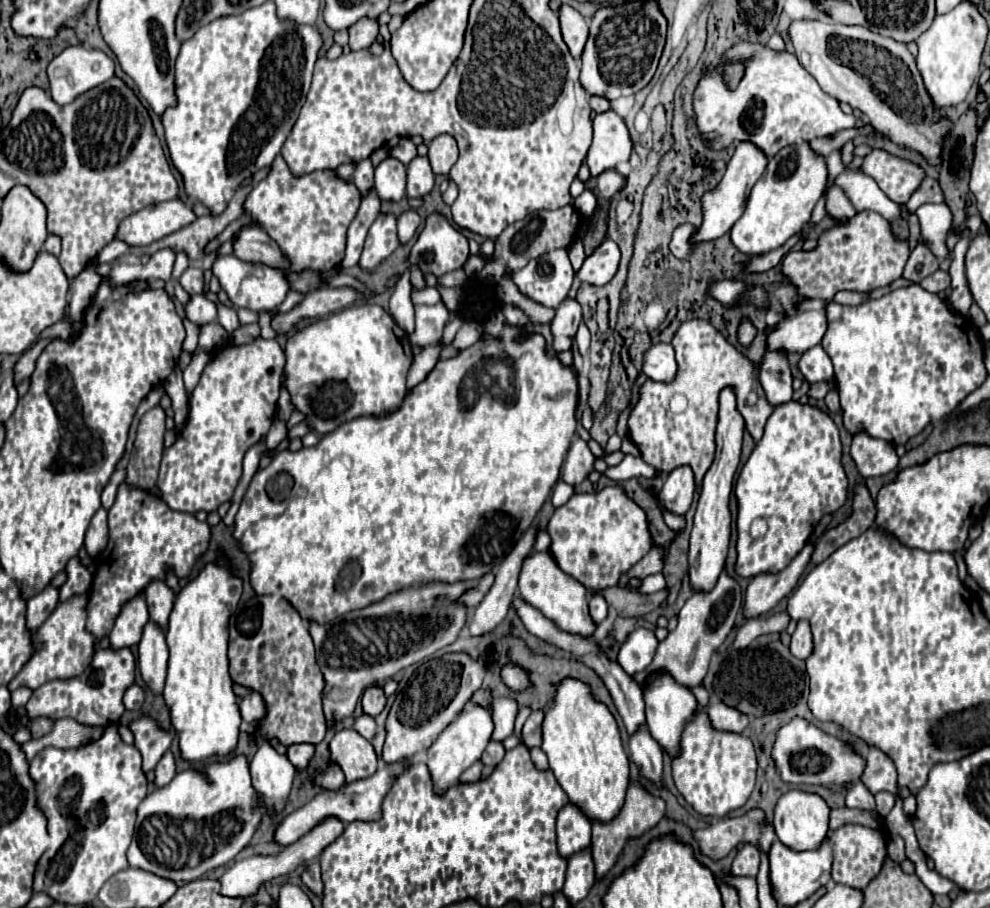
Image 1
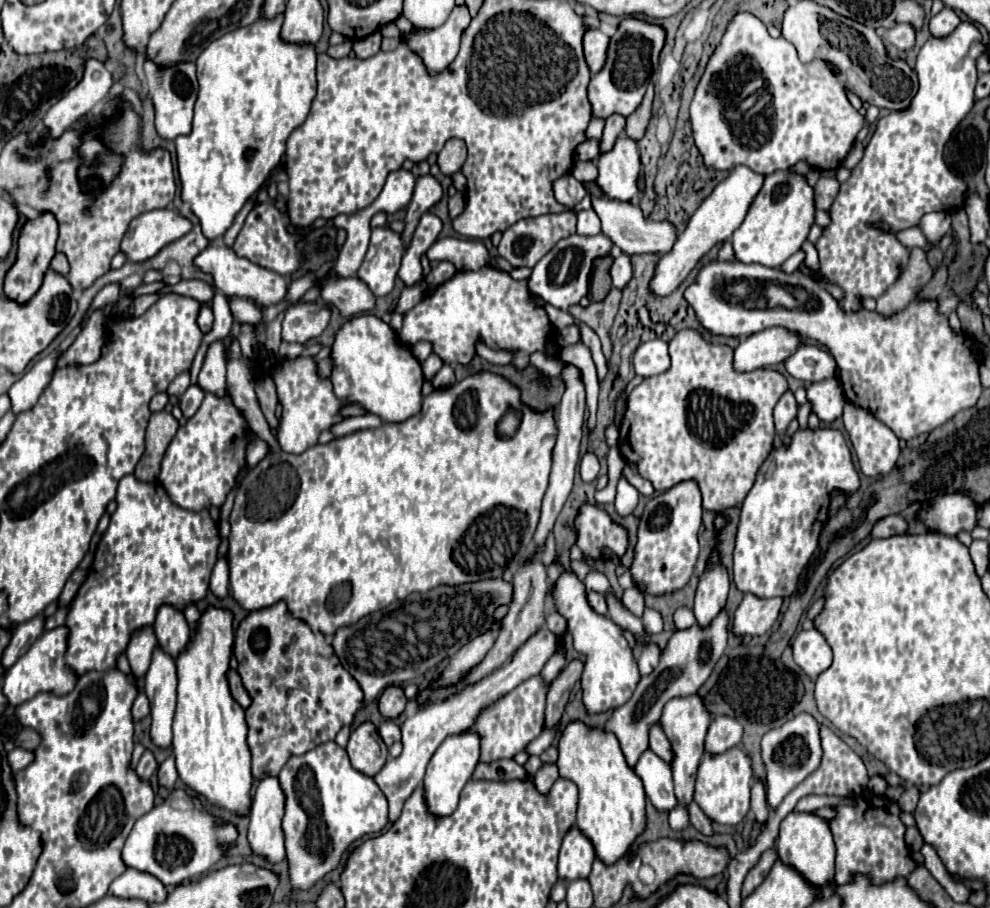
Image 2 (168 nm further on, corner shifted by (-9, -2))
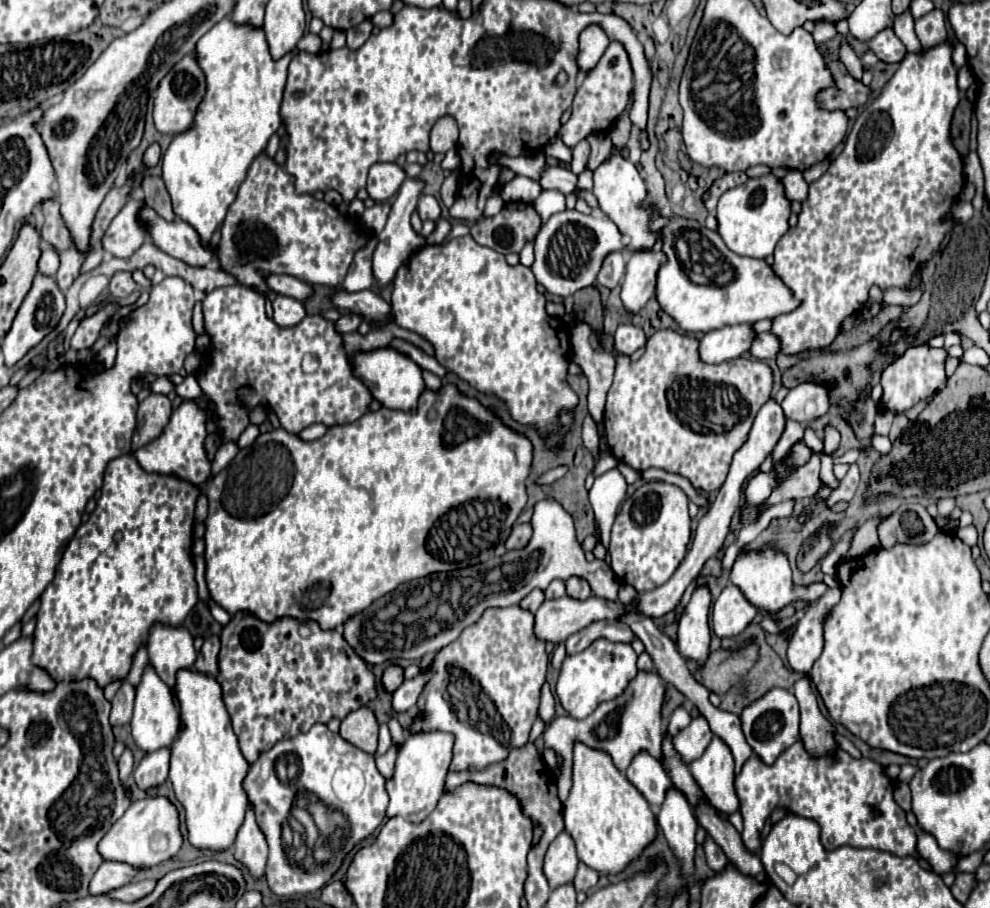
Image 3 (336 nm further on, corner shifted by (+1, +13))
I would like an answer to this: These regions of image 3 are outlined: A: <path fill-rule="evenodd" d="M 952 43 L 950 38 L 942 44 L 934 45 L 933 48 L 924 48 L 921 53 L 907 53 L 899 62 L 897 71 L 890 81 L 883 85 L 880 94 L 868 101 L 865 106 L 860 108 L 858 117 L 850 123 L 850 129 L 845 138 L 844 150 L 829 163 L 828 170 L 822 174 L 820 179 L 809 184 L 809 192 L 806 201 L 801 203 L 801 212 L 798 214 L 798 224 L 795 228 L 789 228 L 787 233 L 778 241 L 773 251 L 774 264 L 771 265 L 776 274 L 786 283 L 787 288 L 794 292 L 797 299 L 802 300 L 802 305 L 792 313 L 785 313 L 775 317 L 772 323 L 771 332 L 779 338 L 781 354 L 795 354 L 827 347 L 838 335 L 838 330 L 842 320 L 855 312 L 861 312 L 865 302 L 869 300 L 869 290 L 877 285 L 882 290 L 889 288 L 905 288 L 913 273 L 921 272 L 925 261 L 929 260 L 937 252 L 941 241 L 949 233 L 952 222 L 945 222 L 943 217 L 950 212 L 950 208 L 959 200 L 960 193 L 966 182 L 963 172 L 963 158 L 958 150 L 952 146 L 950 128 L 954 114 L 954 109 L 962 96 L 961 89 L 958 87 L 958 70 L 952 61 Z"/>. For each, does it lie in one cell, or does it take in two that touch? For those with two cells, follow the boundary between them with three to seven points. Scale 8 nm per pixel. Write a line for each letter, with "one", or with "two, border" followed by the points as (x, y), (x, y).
A: one

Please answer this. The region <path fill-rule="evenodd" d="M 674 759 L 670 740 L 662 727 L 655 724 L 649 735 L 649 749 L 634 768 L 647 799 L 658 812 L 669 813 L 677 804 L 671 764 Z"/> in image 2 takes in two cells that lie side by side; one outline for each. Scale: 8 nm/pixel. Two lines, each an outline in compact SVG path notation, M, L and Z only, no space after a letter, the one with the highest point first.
M655 724L655 727L651 728L649 749L652 750L656 756L660 757L661 760L664 760L665 764L672 764L674 759L672 745L659 724Z
M652 750L644 752L634 768L640 778L647 799L658 812L669 813L677 804L671 765L656 756Z

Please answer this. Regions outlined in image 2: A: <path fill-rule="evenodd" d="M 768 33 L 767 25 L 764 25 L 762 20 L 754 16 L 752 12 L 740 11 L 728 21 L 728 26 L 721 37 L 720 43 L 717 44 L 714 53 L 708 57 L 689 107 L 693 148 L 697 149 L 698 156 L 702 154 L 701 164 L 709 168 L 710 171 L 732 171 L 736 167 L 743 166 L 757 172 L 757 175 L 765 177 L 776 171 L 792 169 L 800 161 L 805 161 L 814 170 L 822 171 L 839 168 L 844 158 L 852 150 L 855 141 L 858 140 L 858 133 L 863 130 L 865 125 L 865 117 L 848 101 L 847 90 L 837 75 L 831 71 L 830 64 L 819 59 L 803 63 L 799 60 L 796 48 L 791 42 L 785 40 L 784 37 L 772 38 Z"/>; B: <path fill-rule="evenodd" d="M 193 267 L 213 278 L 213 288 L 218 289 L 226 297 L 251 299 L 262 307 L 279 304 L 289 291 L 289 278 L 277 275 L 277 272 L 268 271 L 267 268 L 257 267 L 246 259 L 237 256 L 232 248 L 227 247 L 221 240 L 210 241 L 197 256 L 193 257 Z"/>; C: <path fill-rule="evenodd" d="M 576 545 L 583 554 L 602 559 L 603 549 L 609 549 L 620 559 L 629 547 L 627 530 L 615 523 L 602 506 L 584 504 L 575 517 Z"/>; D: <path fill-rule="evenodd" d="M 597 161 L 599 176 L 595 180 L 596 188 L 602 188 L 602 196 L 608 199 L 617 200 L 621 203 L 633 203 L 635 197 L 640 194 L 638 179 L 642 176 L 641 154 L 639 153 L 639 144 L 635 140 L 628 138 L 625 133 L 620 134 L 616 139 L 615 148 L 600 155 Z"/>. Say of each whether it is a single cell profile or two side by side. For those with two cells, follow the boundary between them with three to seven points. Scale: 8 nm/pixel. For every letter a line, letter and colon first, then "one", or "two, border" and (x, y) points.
A: one
B: one
C: one
D: one

